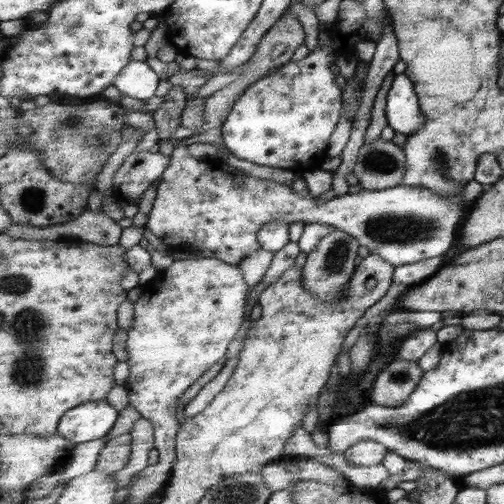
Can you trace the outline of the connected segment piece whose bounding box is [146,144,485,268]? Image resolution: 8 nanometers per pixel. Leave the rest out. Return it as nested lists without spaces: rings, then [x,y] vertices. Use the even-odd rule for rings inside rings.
[[[177,144],[171,154],[171,164],[157,187],[157,196],[150,212],[147,228],[170,250],[194,250],[202,257],[213,257],[241,267],[241,262],[257,250],[257,238],[263,224],[267,222],[287,222],[287,224],[331,224],[353,236],[371,254],[379,254],[389,263],[400,267],[417,264],[423,260],[437,258],[454,252],[457,248],[459,232],[472,210],[473,205],[482,198],[485,188],[473,180],[453,201],[434,194],[422,187],[387,188],[386,190],[360,190],[357,194],[347,194],[320,204],[311,194],[302,196],[292,186],[279,184],[275,180],[259,180],[247,176],[243,170],[233,168],[220,160],[209,162],[193,158],[184,144]]]

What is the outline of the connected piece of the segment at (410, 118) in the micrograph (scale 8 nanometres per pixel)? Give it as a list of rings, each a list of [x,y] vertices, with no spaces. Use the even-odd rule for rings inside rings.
[[[405,72],[394,77],[387,94],[385,115],[388,124],[405,136],[425,125],[427,114],[421,108],[414,81]]]

